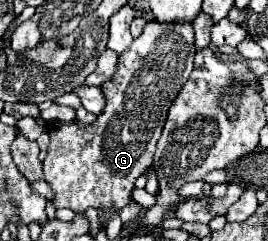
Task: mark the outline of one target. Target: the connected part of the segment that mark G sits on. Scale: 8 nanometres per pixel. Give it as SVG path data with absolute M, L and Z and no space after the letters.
M151 21L145 25L143 33L131 43L131 47L119 55L117 71L113 77L101 85L105 95L105 109L95 119L95 123L85 125L79 121L53 121L49 123L49 137L51 143L47 147L47 157L43 161L43 173L47 183L51 185L55 199L53 205L73 209L75 213L85 211L87 207L103 209L105 217L109 219L111 209L121 211L131 201L133 183L145 169L153 163L155 145L161 137L161 129L165 125L167 109L175 101L177 93L189 79L193 71L193 57L195 57L195 37L191 23L159 23Z

